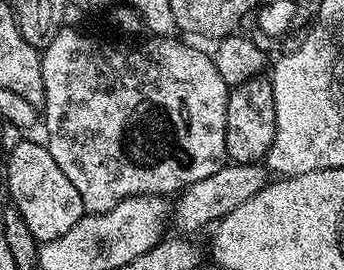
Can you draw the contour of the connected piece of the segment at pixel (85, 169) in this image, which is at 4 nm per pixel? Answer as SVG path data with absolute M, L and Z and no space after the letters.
M71 25L60 28L58 37L50 41L48 47L43 48L40 64L42 65L42 81L44 82L44 105L42 108L42 127L48 134L46 146L50 157L58 164L58 169L66 173L67 179L78 189L78 197L82 197L85 212L97 215L109 211L118 205L118 201L129 199L135 195L162 195L169 196L170 191L179 193L194 181L202 181L202 177L210 177L210 173L218 173L226 165L228 150L226 149L226 109L228 108L229 85L222 81L222 73L218 73L215 58L180 37L157 35L147 37L137 47L115 47L112 43L103 43L92 35L83 35L75 31Z

